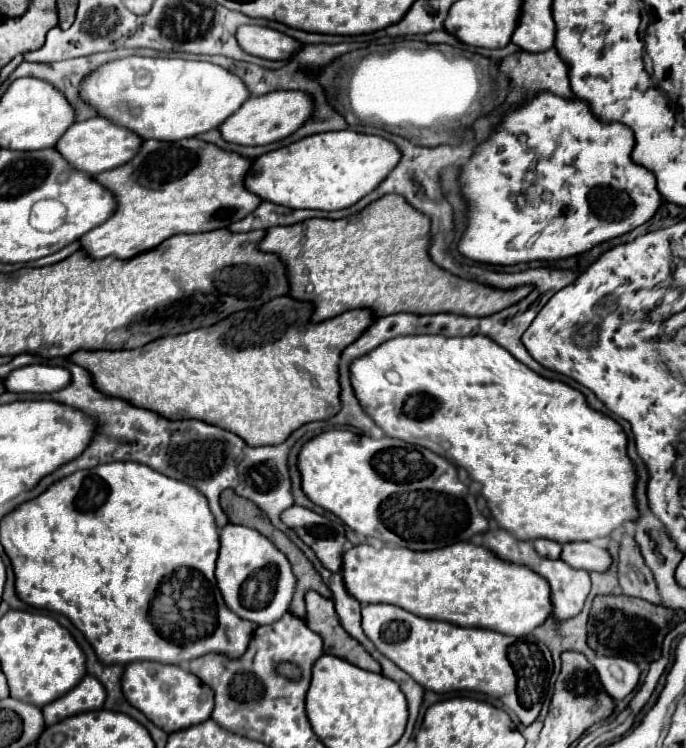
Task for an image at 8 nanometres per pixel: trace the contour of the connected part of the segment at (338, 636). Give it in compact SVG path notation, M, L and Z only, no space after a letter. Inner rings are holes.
M307 592L307 626L323 638L325 652L339 656L363 670L381 672L381 664L351 636L347 636L345 628L339 624L333 600L319 596L317 592Z

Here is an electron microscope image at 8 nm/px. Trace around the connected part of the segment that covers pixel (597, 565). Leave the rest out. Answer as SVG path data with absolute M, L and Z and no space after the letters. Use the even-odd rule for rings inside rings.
M571 542L563 544L561 558L573 566L587 572L607 572L611 568L611 554L607 548L599 546L597 542Z

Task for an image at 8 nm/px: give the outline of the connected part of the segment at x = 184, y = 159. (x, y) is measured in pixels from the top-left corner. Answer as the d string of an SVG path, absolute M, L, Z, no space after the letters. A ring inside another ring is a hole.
M183 138L177 142L161 142L161 140L147 140L143 142L139 154L113 170L107 170L103 174L97 174L99 182L109 188L115 198L119 200L117 212L107 220L107 224L101 224L87 232L81 238L83 248L93 258L133 258L141 252L153 250L163 240L167 240L173 234L181 232L209 232L217 228L225 228L227 224L233 224L235 220L243 220L243 216L249 216L263 200L259 196L251 196L247 188L243 188L243 176L251 170L253 160L245 158L237 152L223 150L211 142L199 140L199 138Z

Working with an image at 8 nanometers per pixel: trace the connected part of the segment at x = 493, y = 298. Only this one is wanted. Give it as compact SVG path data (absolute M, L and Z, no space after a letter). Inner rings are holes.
M383 196L377 202L363 208L359 214L341 220L311 218L293 226L269 228L267 236L259 244L259 250L273 252L287 264L291 284L289 296L315 304L311 322L323 322L355 308L371 308L377 318L397 312L413 314L453 312L461 316L491 316L495 312L501 312L503 308L521 302L533 290L533 286L529 284L501 290L475 280L459 278L431 260L429 254L431 242L433 242L431 222L427 220L427 216L415 212L415 208L411 208L411 204L403 200L403 196Z

